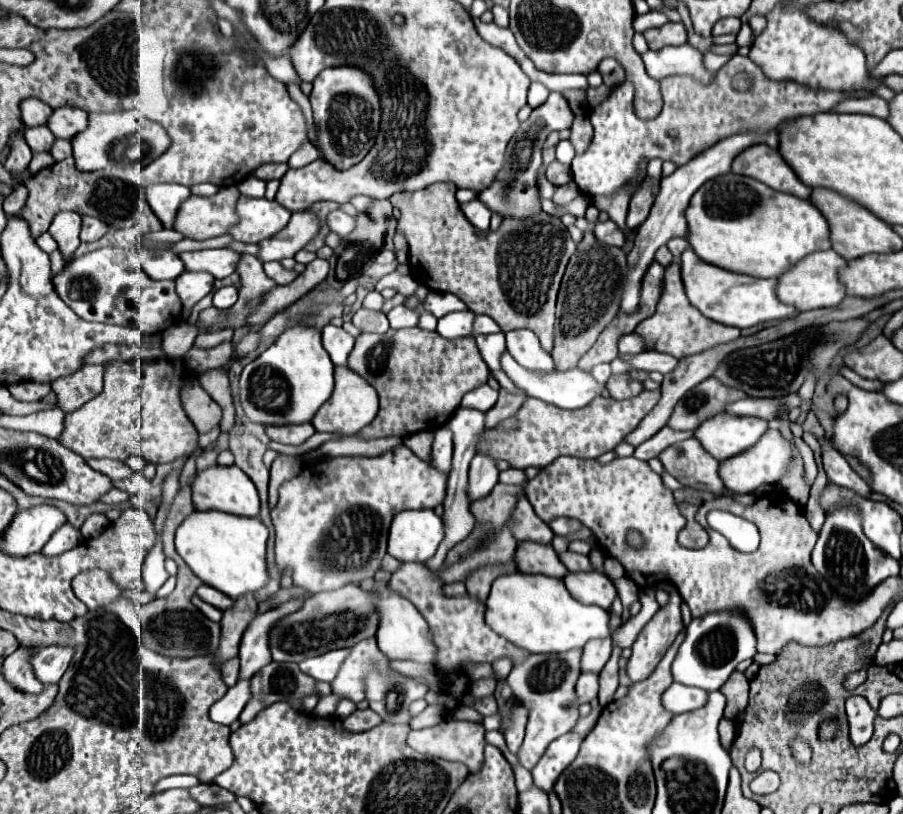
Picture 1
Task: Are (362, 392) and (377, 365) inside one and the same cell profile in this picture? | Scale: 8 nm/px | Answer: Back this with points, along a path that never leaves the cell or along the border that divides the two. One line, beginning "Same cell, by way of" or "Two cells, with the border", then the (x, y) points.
Two cells, with the border (348, 366), (355, 373), (363, 377), (363, 379), (366, 379), (378, 393), (379, 408), (377, 416), (358, 435)

